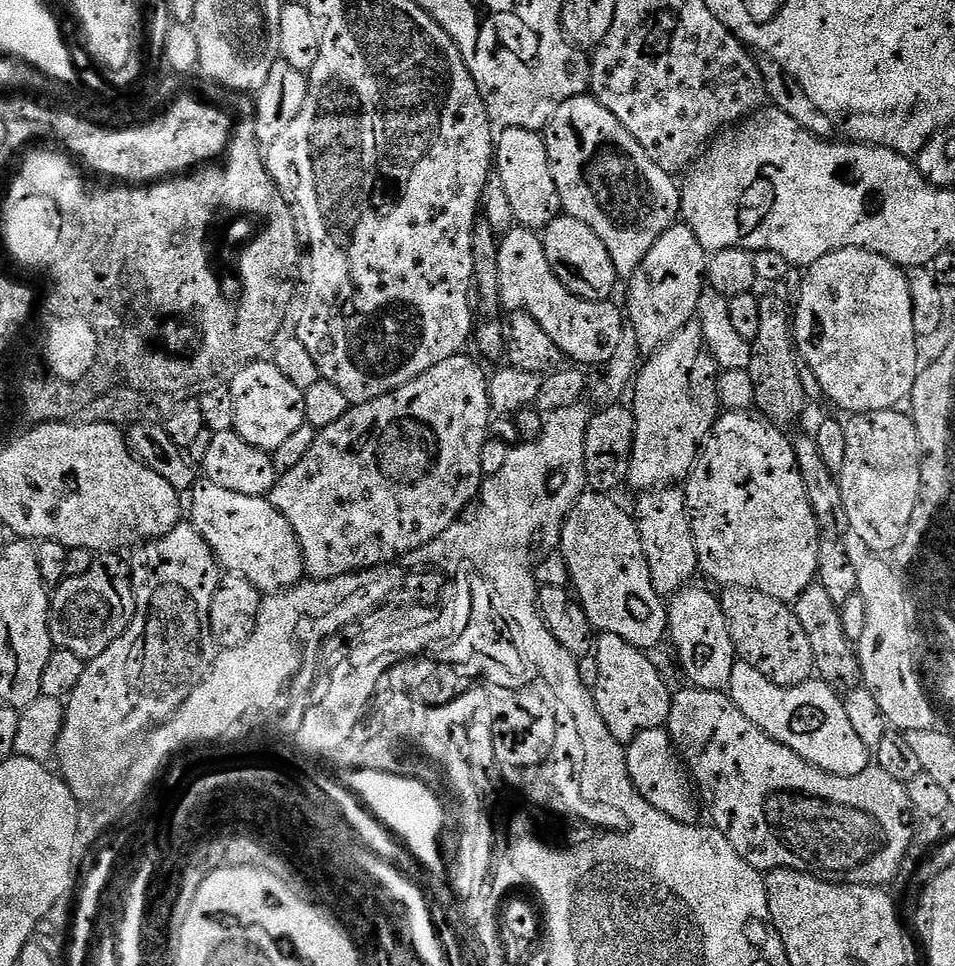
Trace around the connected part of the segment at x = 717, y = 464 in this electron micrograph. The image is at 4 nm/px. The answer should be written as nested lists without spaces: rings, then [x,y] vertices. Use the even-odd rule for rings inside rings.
[[[752,410],[717,415],[682,491],[688,499],[696,563],[701,573],[728,588],[749,588],[775,600],[794,602],[817,579],[820,544],[816,540],[815,511],[796,465],[793,441],[780,432],[771,420]]]

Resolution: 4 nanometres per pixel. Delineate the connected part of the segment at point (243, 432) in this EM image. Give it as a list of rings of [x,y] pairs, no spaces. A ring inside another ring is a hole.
[[[261,358],[253,364],[237,367],[231,373],[231,427],[243,440],[250,442],[250,446],[269,454],[275,453],[275,448],[282,447],[300,427],[305,427],[304,394],[305,389],[294,386],[294,382],[278,370],[275,362]]]

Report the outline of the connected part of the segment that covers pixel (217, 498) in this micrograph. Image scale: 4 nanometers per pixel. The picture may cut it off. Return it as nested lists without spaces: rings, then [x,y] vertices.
[[[206,479],[193,483],[191,496],[190,523],[200,531],[225,573],[246,578],[261,594],[283,592],[305,579],[304,555],[298,538],[271,499],[234,494],[234,490],[222,490],[222,486],[214,486]]]

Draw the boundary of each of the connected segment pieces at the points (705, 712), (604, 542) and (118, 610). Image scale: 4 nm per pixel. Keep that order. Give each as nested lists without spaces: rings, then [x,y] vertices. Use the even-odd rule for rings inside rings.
[[[691,686],[685,689],[685,692],[677,691],[673,695],[666,731],[694,781],[705,811],[710,814],[711,825],[727,838],[744,862],[762,872],[788,868],[832,883],[884,886],[880,880],[872,880],[876,852],[872,852],[868,840],[872,840],[872,844],[904,844],[911,847],[914,816],[905,781],[890,778],[890,774],[878,766],[869,766],[866,771],[853,776],[835,776],[832,772],[824,772],[806,763],[785,744],[779,744],[761,732],[758,725],[738,710],[727,691],[711,692]],[[808,860],[828,868],[816,868],[816,864],[808,864]]]
[[[596,490],[585,491],[578,497],[572,505],[572,511],[564,518],[558,548],[568,564],[571,587],[576,587],[575,599],[589,618],[594,617],[599,631],[614,634],[630,642],[630,646],[635,648],[649,650],[648,648],[654,647],[660,639],[665,639],[668,631],[668,609],[652,585],[650,566],[644,557],[644,547],[636,529],[635,519],[607,498],[607,495]]]
[[[100,558],[81,576],[61,579],[60,589],[50,596],[49,634],[57,649],[72,651],[82,661],[98,658],[117,640],[129,624],[136,607],[132,596],[132,578],[127,563],[116,558]]]

